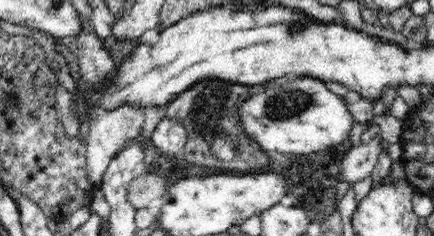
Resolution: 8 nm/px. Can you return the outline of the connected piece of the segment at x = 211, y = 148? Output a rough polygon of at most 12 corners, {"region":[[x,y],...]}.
{"region":[[203,79],[163,110],[186,129],[182,157],[267,172],[273,159],[243,128],[263,85]]}

